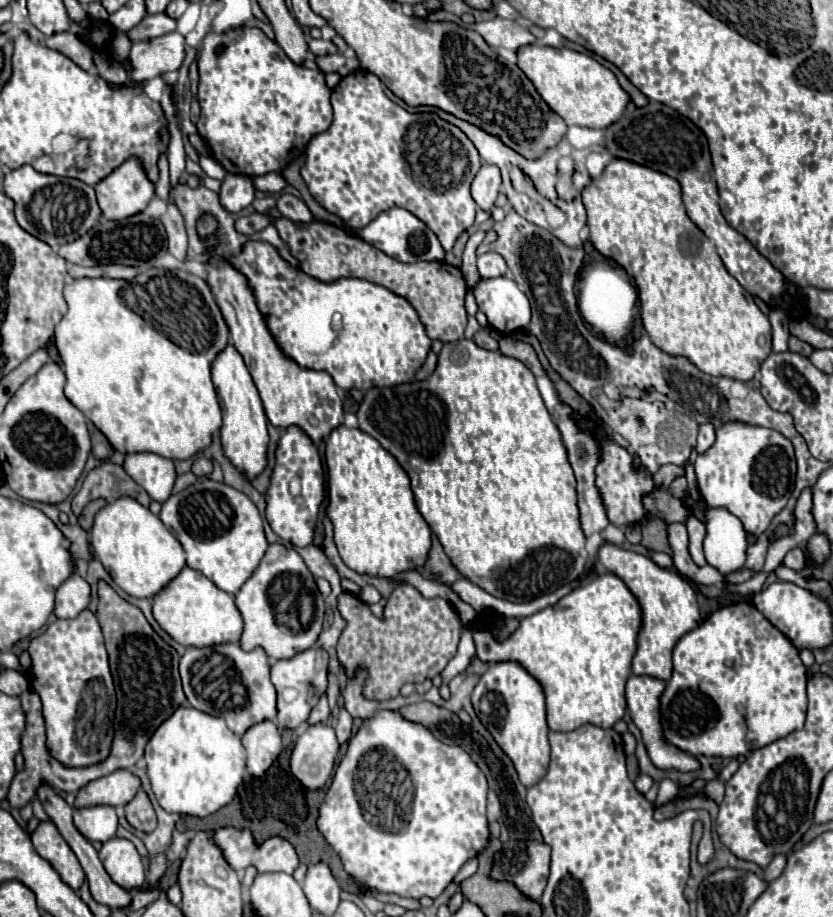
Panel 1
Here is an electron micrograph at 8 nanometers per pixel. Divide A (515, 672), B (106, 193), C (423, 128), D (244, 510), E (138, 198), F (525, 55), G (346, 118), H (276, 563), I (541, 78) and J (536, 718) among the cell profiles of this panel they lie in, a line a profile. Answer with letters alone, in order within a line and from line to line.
A J
B E
C G
D
F I
H

